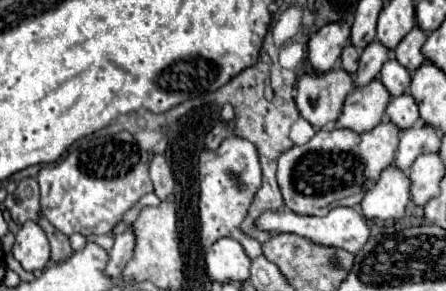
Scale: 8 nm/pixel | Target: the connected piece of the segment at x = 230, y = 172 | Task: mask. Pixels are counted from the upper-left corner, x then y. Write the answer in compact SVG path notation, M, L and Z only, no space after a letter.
M240 136L224 138L224 142L216 150L208 150L208 148L200 150L198 173L200 244L208 250L218 238L228 236L228 238L238 240L244 246L250 260L258 258L262 254L262 244L256 238L250 238L240 230L240 224L244 222L248 214L248 208L252 204L252 198L262 178L256 146Z

